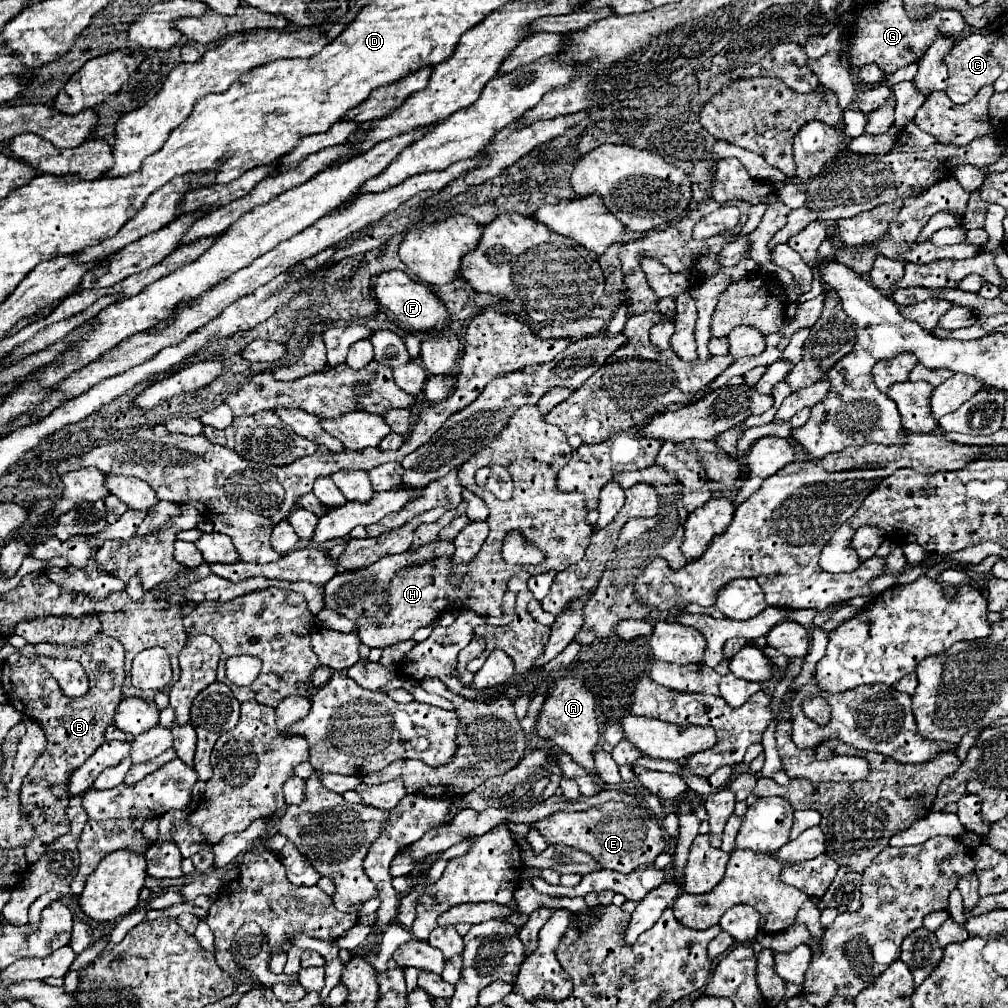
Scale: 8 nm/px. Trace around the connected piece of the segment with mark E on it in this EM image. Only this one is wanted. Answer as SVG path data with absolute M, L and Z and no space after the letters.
M608 802L586 812L556 812L534 826L542 832L548 844L566 844L590 852L604 868L622 874L630 874L636 868L654 862L654 858L666 848L662 826L648 814L648 810L624 802Z

